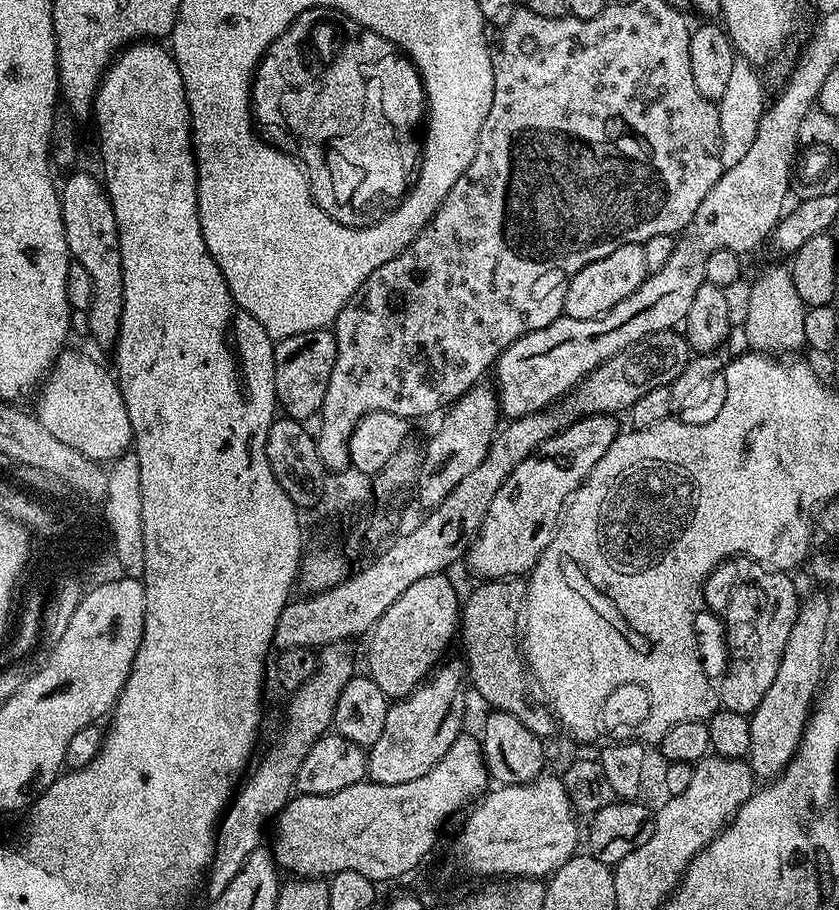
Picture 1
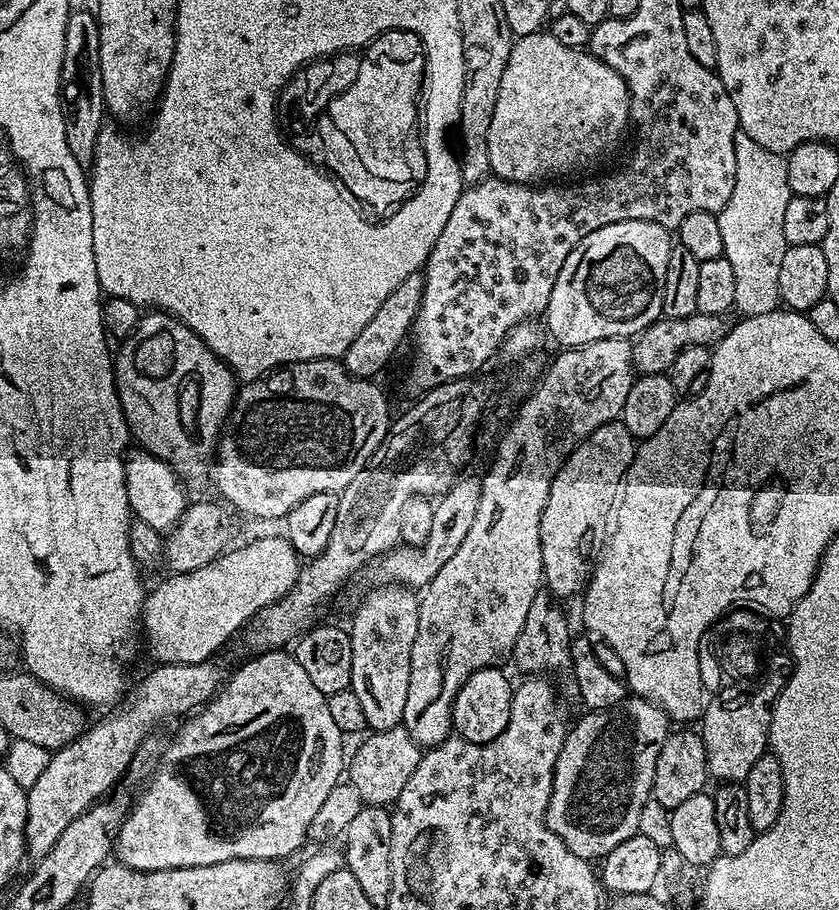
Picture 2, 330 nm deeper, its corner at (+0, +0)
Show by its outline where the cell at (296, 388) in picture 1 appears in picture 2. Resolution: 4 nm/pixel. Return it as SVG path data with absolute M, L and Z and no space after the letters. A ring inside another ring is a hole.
M420 272L410 274L402 286L378 310L374 313L374 318L362 326L362 331L358 333L358 338L350 342L350 346L342 357L342 363L346 371L352 376L361 378L376 378L376 375L391 362L396 356L396 351L400 348L400 343L409 339L412 331L412 323L416 320L416 315L422 302L422 290L424 289L424 278Z

